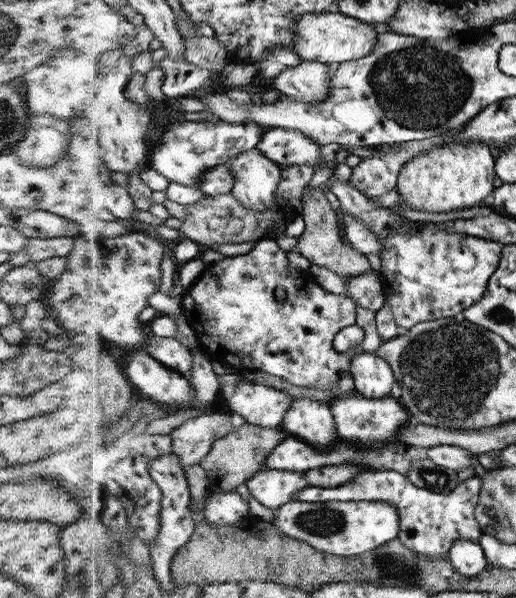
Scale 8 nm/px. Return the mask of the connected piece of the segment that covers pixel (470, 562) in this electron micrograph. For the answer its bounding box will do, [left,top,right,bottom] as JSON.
[448,539,486,578]

